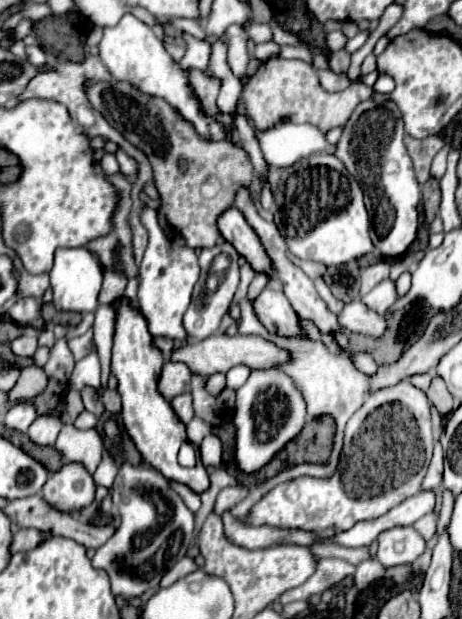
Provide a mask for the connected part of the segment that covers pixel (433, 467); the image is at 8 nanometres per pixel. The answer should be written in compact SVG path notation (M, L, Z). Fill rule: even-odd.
M436 449L434 457L430 461L428 473L424 477L422 489L434 489L434 487L438 487L442 483L442 463L444 463L444 453L442 453L442 449Z

